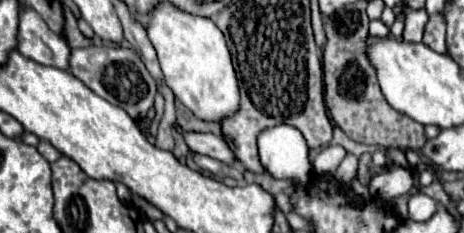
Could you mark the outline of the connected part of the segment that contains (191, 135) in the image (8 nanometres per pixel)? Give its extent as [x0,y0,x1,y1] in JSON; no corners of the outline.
[182,132,236,164]

